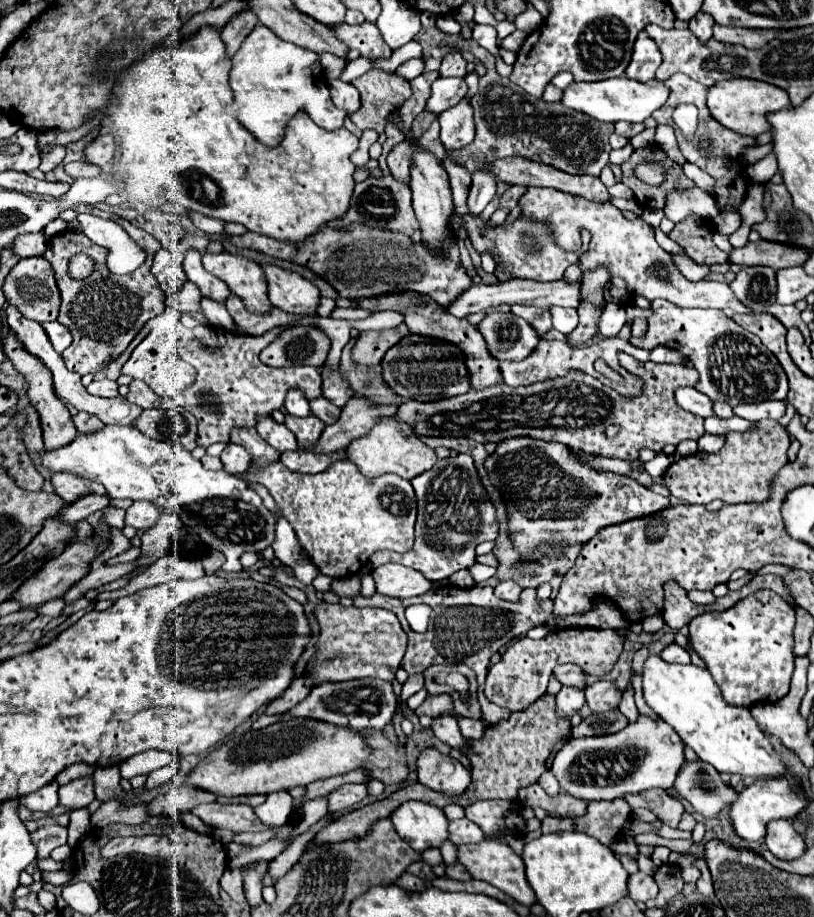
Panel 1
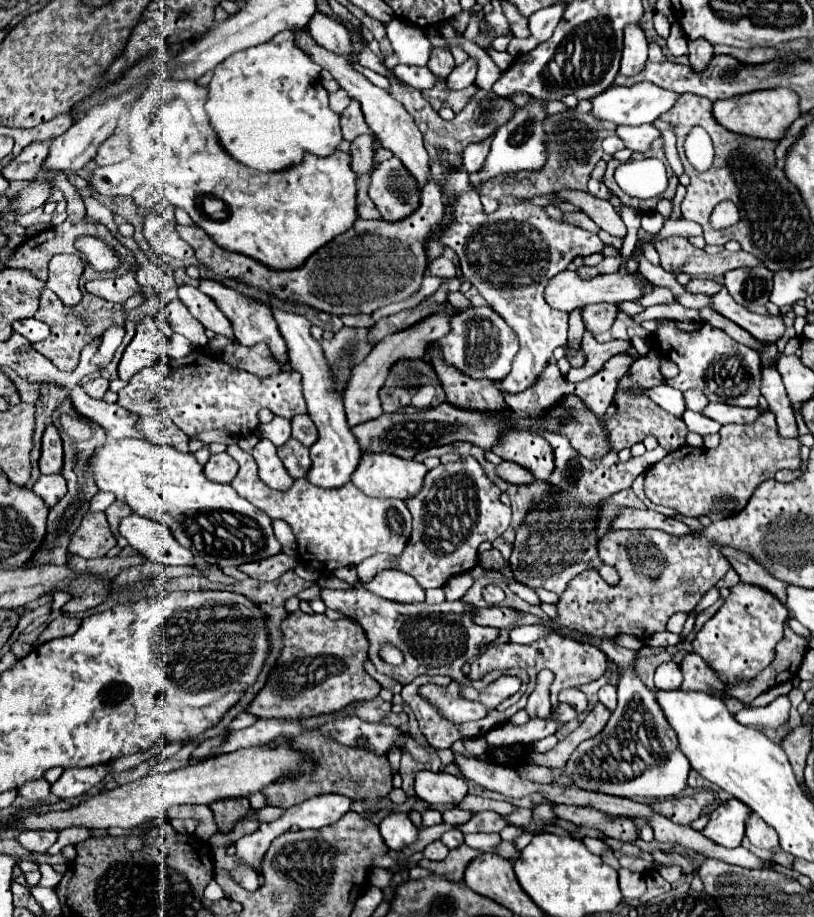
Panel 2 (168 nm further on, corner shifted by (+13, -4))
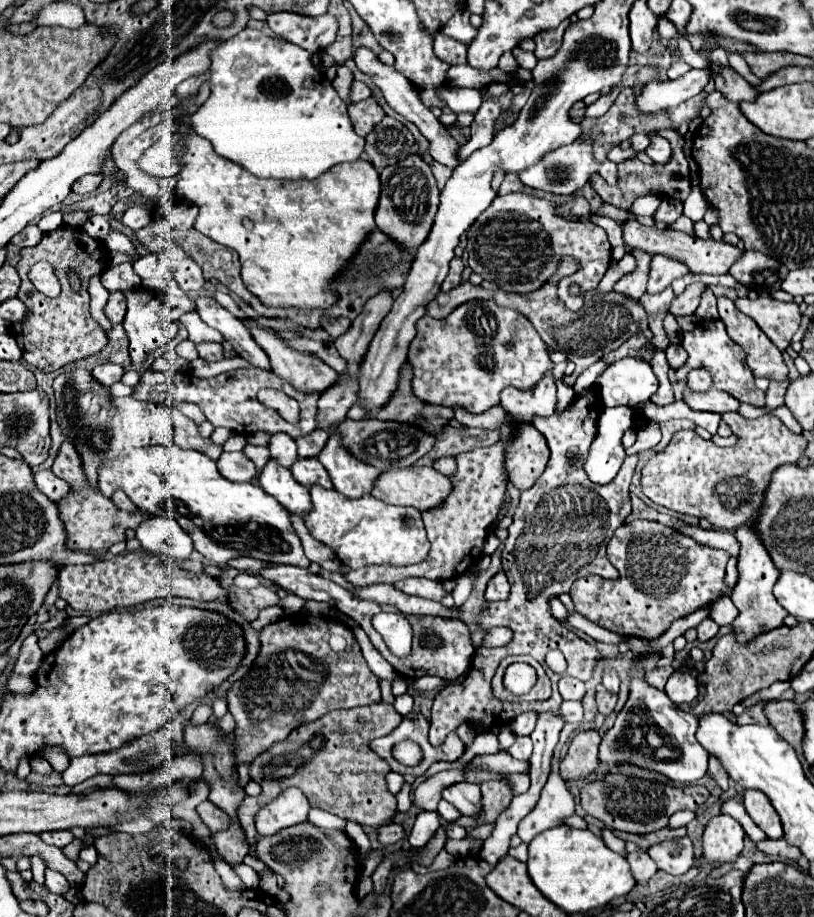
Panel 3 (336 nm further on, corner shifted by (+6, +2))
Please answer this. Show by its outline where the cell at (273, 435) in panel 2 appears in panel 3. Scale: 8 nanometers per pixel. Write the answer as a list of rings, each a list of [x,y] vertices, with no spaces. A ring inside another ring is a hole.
[[[276,433],[274,437],[270,437],[268,451],[270,451],[270,459],[278,461],[278,465],[286,469],[290,469],[290,465],[294,465],[294,461],[298,459],[296,441],[286,433]]]

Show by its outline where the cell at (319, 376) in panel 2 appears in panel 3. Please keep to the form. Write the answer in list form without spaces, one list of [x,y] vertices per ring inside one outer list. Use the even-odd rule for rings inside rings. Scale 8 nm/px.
[[[336,431],[330,433],[330,439],[318,459],[330,473],[336,491],[350,499],[358,499],[362,495],[372,493],[374,481],[378,481],[378,477],[382,475],[376,467],[370,467],[352,457],[342,447],[342,437]]]

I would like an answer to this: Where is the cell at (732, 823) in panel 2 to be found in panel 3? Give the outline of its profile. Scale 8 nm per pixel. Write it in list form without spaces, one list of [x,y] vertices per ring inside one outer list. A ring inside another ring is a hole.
[[[716,815],[708,821],[702,837],[702,857],[708,865],[734,863],[742,851],[744,829],[730,815]]]

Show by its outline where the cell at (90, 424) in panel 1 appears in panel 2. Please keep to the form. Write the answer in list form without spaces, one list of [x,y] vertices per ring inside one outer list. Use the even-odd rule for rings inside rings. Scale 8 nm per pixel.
[[[65,399],[63,405],[55,411],[53,415],[53,425],[59,429],[61,439],[63,439],[63,447],[65,447],[65,465],[61,475],[67,479],[67,495],[49,511],[49,519],[47,519],[47,533],[39,545],[39,551],[35,551],[35,557],[29,559],[29,563],[25,567],[37,567],[37,565],[59,565],[67,561],[67,545],[73,537],[73,533],[77,531],[83,515],[89,511],[89,501],[91,497],[99,491],[93,483],[93,475],[87,469],[87,461],[91,459],[91,455],[95,453],[95,449],[99,449],[105,439],[107,433],[103,431],[103,427],[95,425],[93,421],[83,419],[81,415],[77,415],[71,407],[71,403]]]

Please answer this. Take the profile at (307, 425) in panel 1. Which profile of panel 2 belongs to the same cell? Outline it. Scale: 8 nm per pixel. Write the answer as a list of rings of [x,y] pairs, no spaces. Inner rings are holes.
[[[291,437],[283,447],[279,447],[277,453],[291,477],[305,477],[307,469],[311,467],[309,447],[303,447],[303,443]]]

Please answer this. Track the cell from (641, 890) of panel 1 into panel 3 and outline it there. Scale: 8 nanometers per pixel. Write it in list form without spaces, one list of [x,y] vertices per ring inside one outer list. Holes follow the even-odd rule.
[[[646,851],[628,853],[626,859],[628,859],[628,863],[632,867],[632,875],[638,883],[646,883],[658,871],[658,867],[654,865],[654,861],[650,859],[650,855]]]

